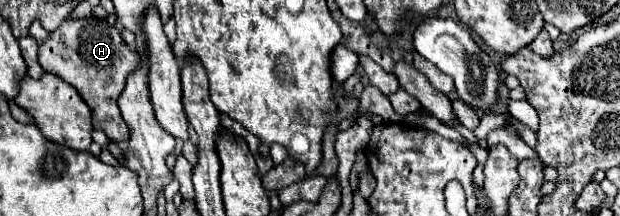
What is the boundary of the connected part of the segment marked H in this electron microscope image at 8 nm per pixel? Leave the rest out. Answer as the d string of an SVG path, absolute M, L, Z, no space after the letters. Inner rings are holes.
M73 18L65 20L51 36L39 46L39 64L45 72L57 74L65 82L69 82L91 108L93 130L101 130L113 142L123 142L129 138L129 128L121 118L117 98L125 88L127 76L141 64L141 56L137 50L131 50L119 30L111 26L107 20L93 18ZM83 32L83 40L81 40ZM103 72L103 76L99 76Z

